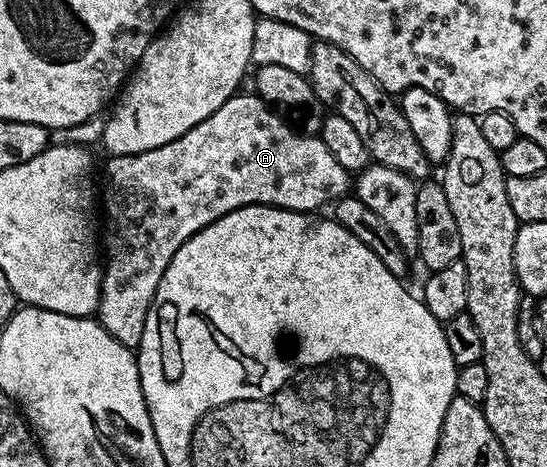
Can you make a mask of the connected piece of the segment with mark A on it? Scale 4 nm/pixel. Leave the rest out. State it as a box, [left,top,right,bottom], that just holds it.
[96,92,350,348]

